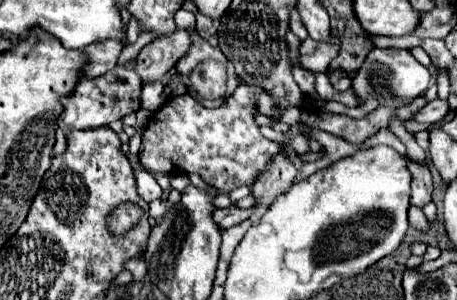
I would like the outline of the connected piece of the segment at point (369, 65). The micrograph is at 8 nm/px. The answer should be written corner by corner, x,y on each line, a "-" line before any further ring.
373,48
367,54
367,58
363,60
361,68
353,76
353,92
361,100
359,106
363,106
369,96
379,98
377,90
393,90
393,98
413,100
413,98
421,96
429,88
429,82
431,82
429,68
423,66
421,62
417,62
409,50
397,50
397,48
381,50
381,48

